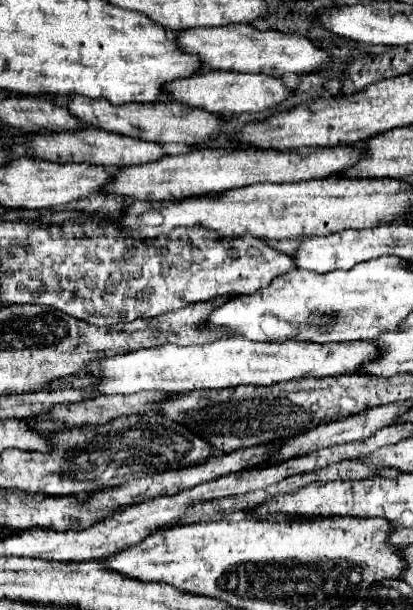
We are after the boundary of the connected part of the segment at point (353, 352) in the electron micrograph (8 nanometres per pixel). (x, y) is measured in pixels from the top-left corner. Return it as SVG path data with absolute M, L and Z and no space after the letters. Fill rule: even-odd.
M243 336L215 340L203 346L175 346L165 344L157 348L143 348L137 352L93 360L89 366L101 378L95 386L99 394L133 394L143 390L161 392L193 392L203 388L237 388L241 384L271 386L299 378L327 378L341 374L357 374L365 364L377 360L381 348L375 342L337 342L315 344L307 340L287 342L253 342Z

